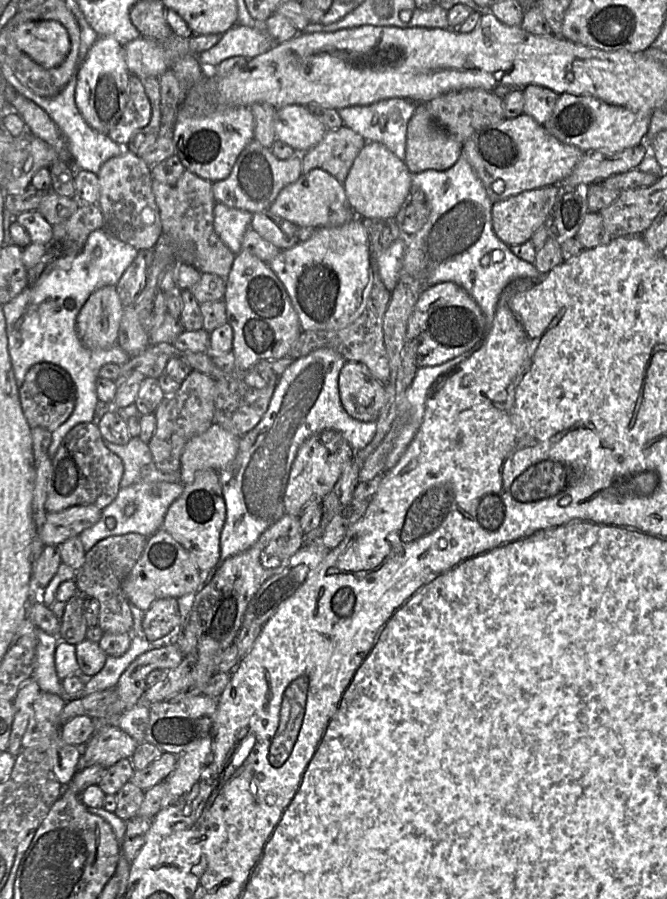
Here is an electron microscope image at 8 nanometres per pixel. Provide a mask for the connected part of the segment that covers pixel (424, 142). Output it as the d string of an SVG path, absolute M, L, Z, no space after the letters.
M418 103L407 126L404 162L409 171L414 174L429 169L437 171L447 170L457 162L461 152L462 143L436 123L427 110L425 103Z

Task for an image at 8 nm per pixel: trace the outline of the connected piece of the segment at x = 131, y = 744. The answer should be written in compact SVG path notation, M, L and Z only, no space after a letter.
M102 725L81 748L82 767L97 765L108 769L123 758L131 758L138 745L116 725Z

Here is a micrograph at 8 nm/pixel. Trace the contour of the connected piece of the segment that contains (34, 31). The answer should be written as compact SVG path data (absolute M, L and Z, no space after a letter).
M27 21L14 31L17 47L46 69L58 67L67 58L71 44L66 28L57 21Z

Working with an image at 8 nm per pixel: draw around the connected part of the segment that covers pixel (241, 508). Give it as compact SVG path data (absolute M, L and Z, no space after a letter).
M326 347L295 359L279 376L261 420L240 437L234 461L218 472L226 519L220 535L220 558L208 573L202 573L202 586L212 580L226 559L252 547L263 532L286 514L283 498L290 468L300 445L308 437L324 429L334 429L359 451L375 436L376 421L352 418L341 404L338 377L345 362L337 351Z

